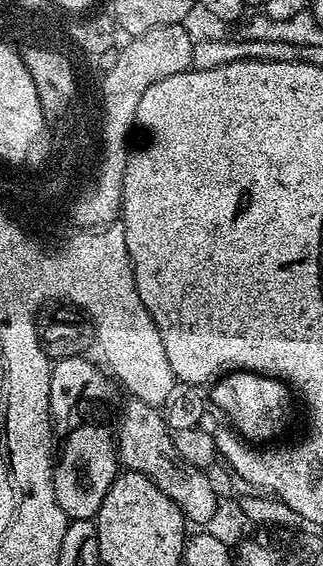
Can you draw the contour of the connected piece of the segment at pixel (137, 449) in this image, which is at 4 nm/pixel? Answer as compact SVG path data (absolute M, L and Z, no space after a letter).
M127 399L116 429L117 459L131 472L142 472L183 512L189 523L207 526L213 518L219 495L205 469L194 467L177 453L167 419L157 408L141 400Z

